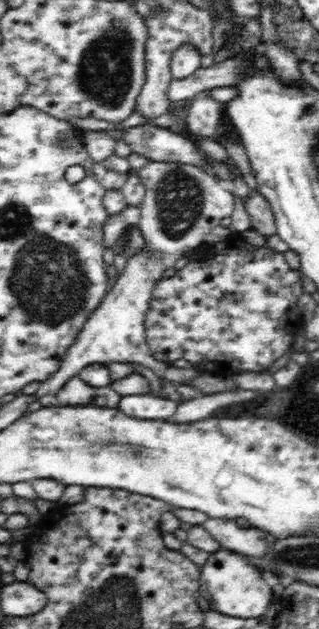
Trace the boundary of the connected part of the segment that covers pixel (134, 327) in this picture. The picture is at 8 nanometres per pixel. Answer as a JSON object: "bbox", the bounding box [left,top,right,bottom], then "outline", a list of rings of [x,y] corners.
{"bbox":[36,161,235,398],"outline":[[[149,161],[138,170],[138,174],[145,189],[138,225],[146,242],[146,252],[130,257],[124,270],[117,274],[118,281],[107,289],[101,305],[98,305],[78,333],[76,341],[62,357],[58,372],[42,382],[36,391],[38,398],[46,394],[57,395],[72,377],[79,376],[84,367],[93,363],[138,363],[151,369],[162,381],[176,386],[188,385],[189,380],[203,375],[196,366],[173,368],[171,364],[154,358],[146,342],[145,319],[153,297],[152,291],[157,282],[163,279],[164,271],[173,268],[176,260],[185,252],[203,246],[203,237],[234,211],[235,195],[224,189],[216,176],[184,163]]]}

